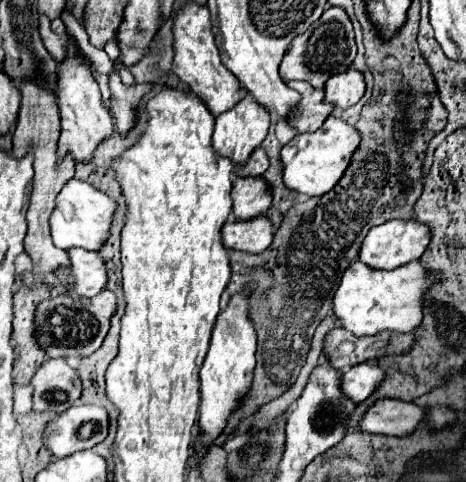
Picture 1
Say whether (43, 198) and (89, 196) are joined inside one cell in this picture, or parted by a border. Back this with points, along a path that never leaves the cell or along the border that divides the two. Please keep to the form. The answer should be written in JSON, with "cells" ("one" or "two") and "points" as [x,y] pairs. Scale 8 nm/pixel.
{"cells":"two","points":[[52,238],[49,219],[51,219],[52,210],[55,208],[56,196],[64,187],[64,184],[67,184],[68,180],[74,177]]}

